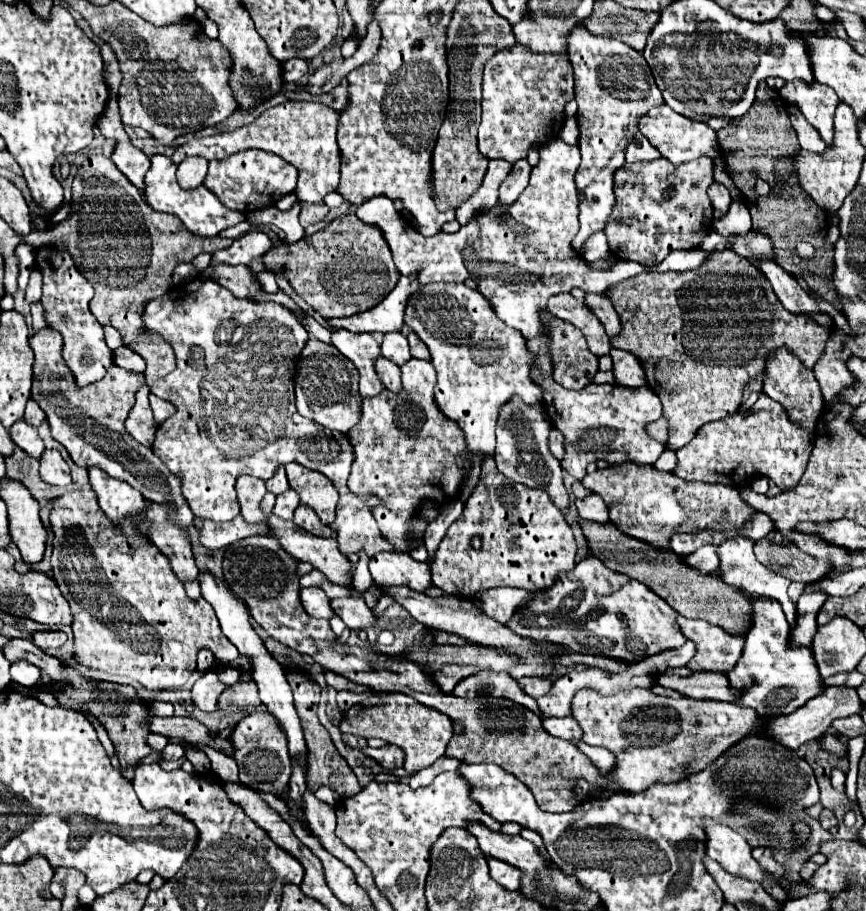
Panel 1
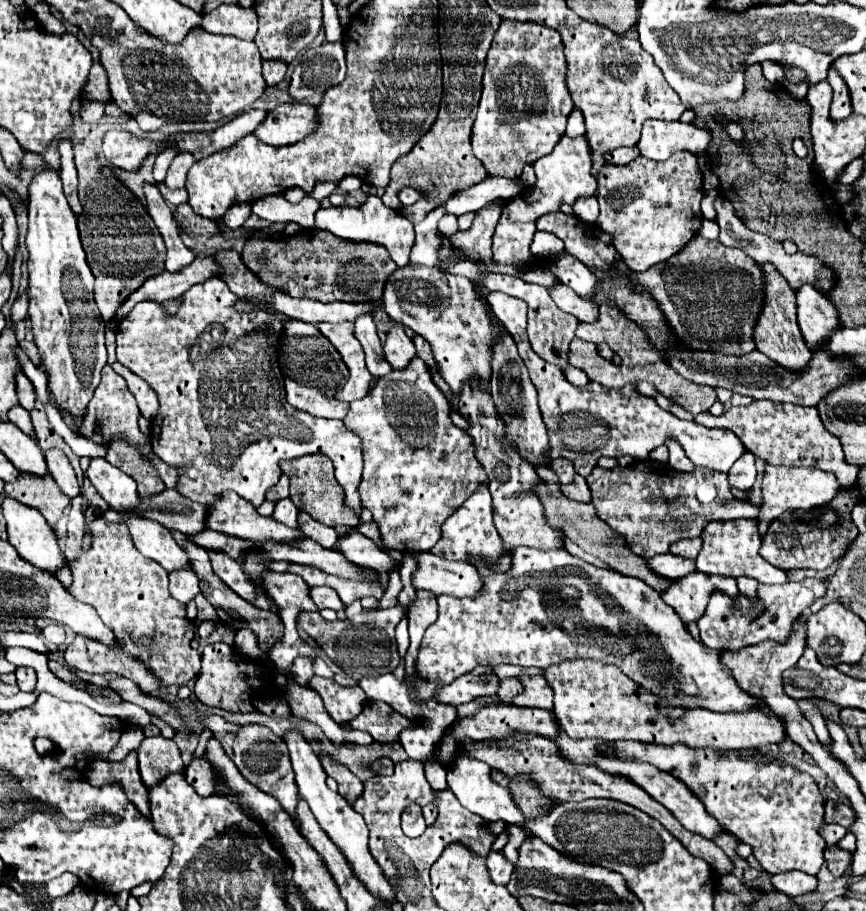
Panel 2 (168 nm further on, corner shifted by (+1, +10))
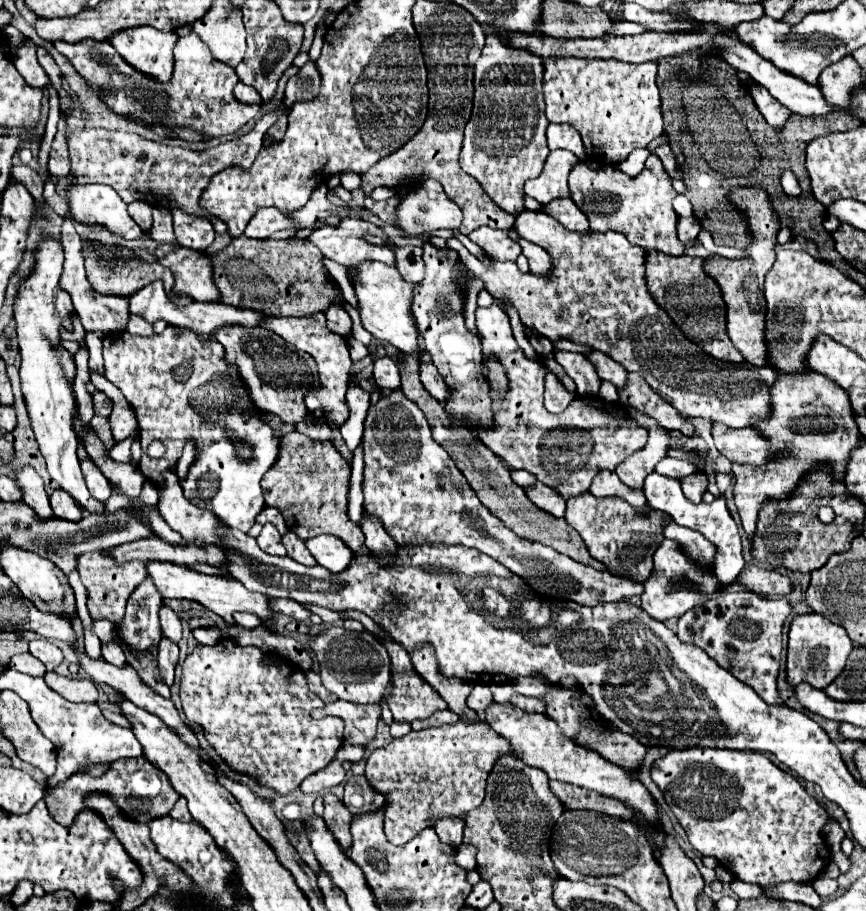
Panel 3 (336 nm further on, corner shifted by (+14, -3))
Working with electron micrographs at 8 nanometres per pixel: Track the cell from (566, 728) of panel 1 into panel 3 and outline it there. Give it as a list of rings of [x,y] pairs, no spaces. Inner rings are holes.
[[[460,718],[454,724],[424,728],[420,732],[410,730],[410,722],[394,720],[390,726],[394,740],[370,752],[364,772],[370,784],[388,798],[384,832],[394,846],[408,844],[420,830],[432,826],[432,820],[438,816],[464,816],[478,808],[484,800],[486,778],[498,760],[502,756],[520,758],[510,740],[496,734],[482,718],[474,722]]]

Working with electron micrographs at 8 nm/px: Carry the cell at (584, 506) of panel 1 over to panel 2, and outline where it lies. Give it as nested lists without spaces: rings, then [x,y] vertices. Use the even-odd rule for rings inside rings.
[[[575,475],[573,483],[569,483],[569,485],[561,485],[561,493],[565,493],[573,501],[591,503],[591,491],[589,491],[589,487],[581,475]]]

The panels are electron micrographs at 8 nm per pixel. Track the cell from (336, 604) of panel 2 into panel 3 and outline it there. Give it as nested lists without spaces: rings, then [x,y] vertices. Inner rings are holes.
[[[272,598],[272,608],[276,608],[276,612],[280,614],[292,616],[298,622],[308,622],[312,616],[312,612],[304,604],[290,600],[290,598]]]

